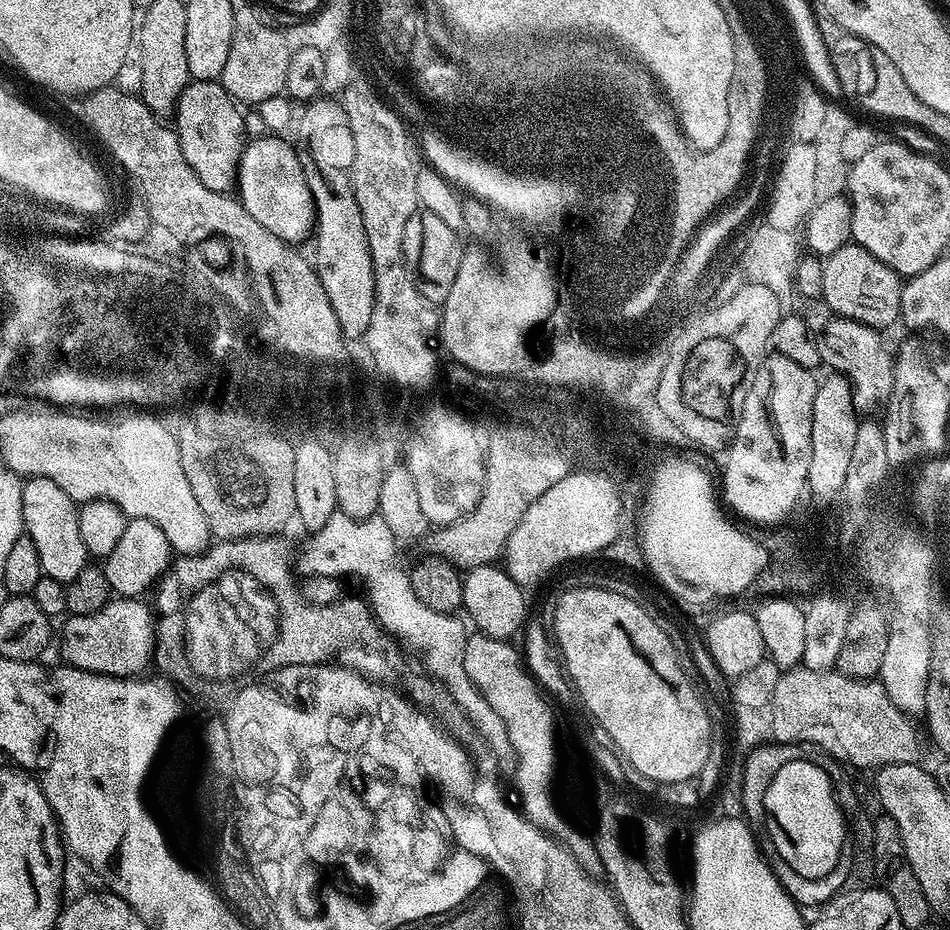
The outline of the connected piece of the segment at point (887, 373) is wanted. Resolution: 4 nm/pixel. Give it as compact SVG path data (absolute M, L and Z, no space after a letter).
M831 317L826 326L828 342L821 341L821 363L833 373L848 379L852 387L854 407L857 413L879 411L888 401L893 390L895 359L880 338L881 333L874 328L844 317Z

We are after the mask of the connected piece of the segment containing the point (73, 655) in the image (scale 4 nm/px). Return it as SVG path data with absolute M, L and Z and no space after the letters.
M113 598L108 604L94 614L85 616L69 615L63 621L64 629L59 629L58 644L60 640L60 652L64 655L65 665L81 668L84 672L96 672L99 676L119 676L132 678L143 670L147 664L151 665L154 660L154 637L156 625L154 612L151 607L144 605L145 601L140 598Z

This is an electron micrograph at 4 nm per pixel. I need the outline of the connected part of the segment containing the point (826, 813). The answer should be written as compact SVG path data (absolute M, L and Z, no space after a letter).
M808 761L789 762L783 766L769 784L765 794L766 836L772 840L778 854L798 872L812 880L829 874L839 860L840 847L846 839L844 822L846 816L836 803L834 781L824 773L825 769Z

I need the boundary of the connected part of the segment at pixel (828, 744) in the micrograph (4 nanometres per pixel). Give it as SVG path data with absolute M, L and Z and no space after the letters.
M797 666L792 669L783 671L777 680L774 688L773 698L770 705L770 733L773 741L779 744L794 743L814 743L818 744L822 750L828 752L829 757L833 761L841 760L844 764L853 764L856 768L869 768L875 770L883 768L885 764L914 764L921 758L920 756L920 736L916 733L916 728L911 724L913 722L905 712L898 708L890 698L890 694L886 692L879 679L856 679L848 676L846 673L837 670L819 671Z

